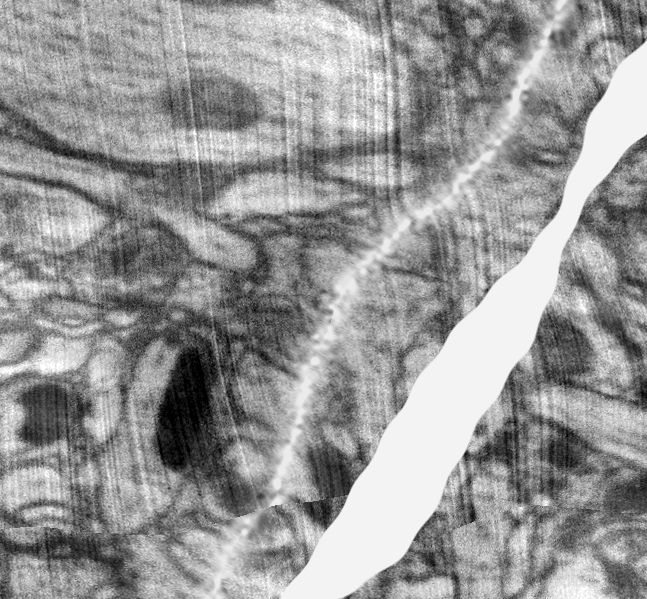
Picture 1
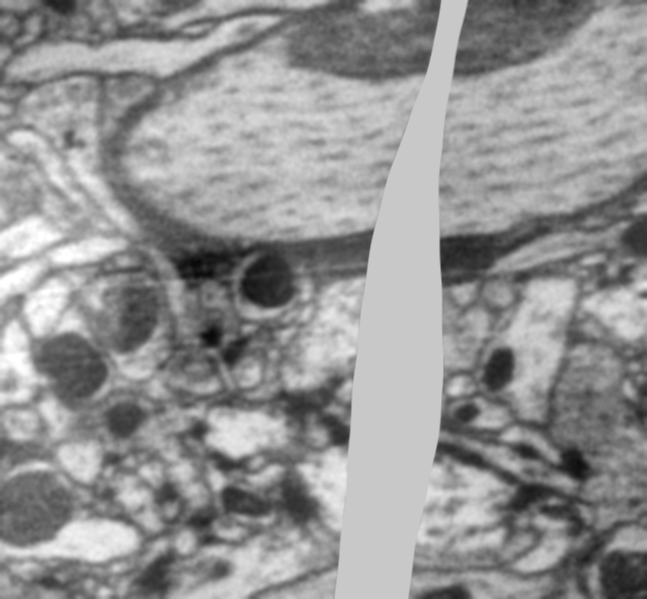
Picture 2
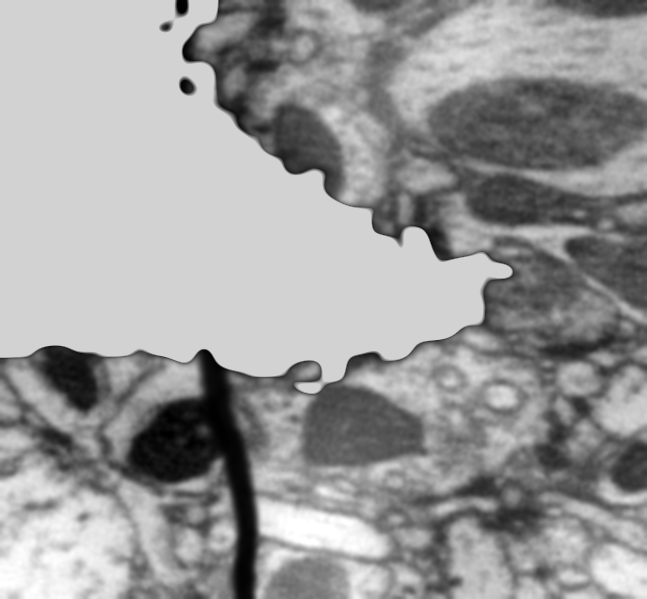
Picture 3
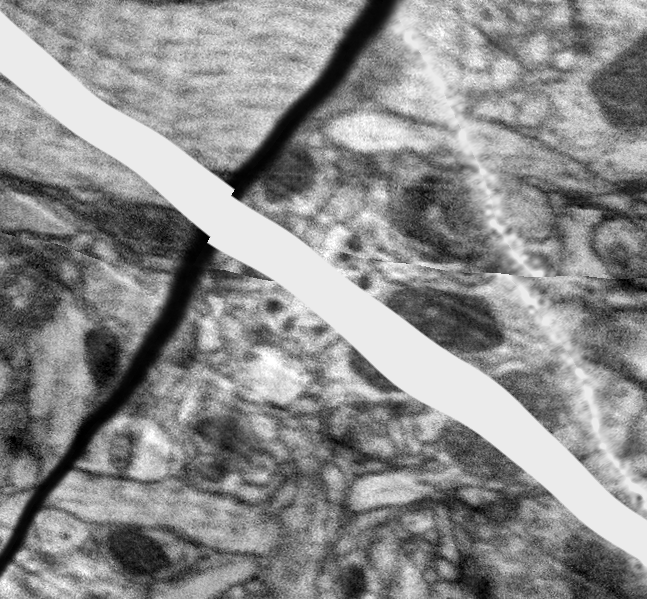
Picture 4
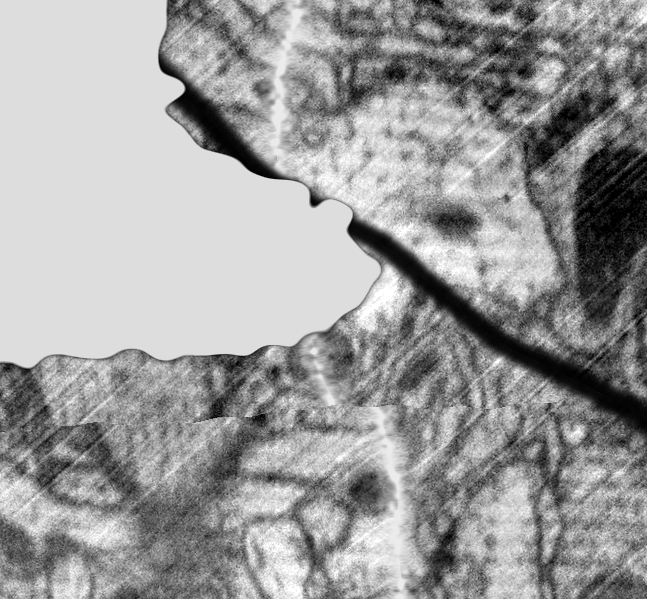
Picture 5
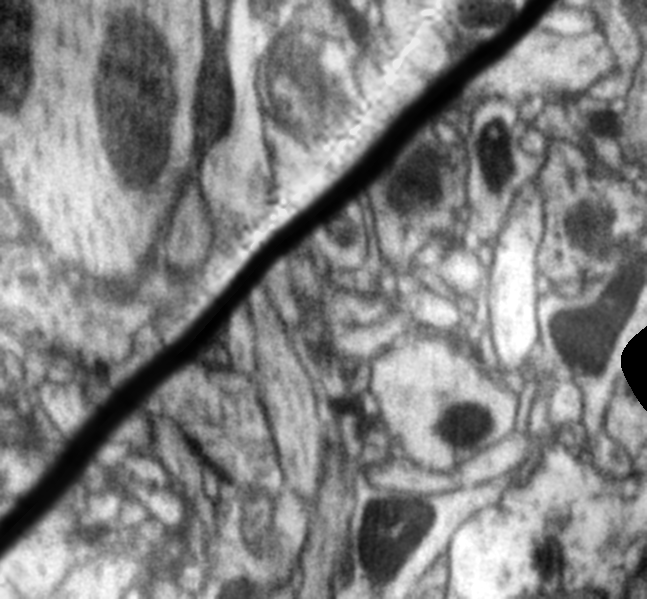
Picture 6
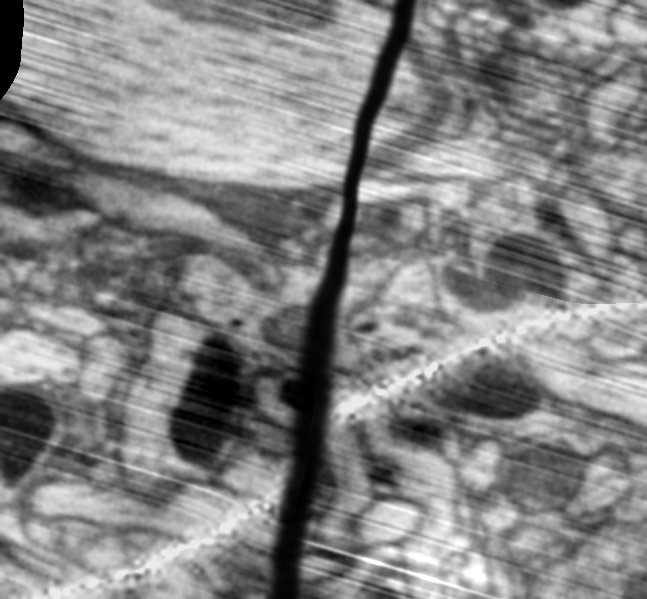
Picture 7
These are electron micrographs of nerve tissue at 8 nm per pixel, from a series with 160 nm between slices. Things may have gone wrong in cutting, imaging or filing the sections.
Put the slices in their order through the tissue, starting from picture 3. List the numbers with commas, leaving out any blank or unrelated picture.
3, 6, 1, 7, 4, 2, 5

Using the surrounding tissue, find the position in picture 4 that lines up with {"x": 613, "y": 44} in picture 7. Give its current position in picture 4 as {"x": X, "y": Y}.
{"x": 518, "y": 6}

